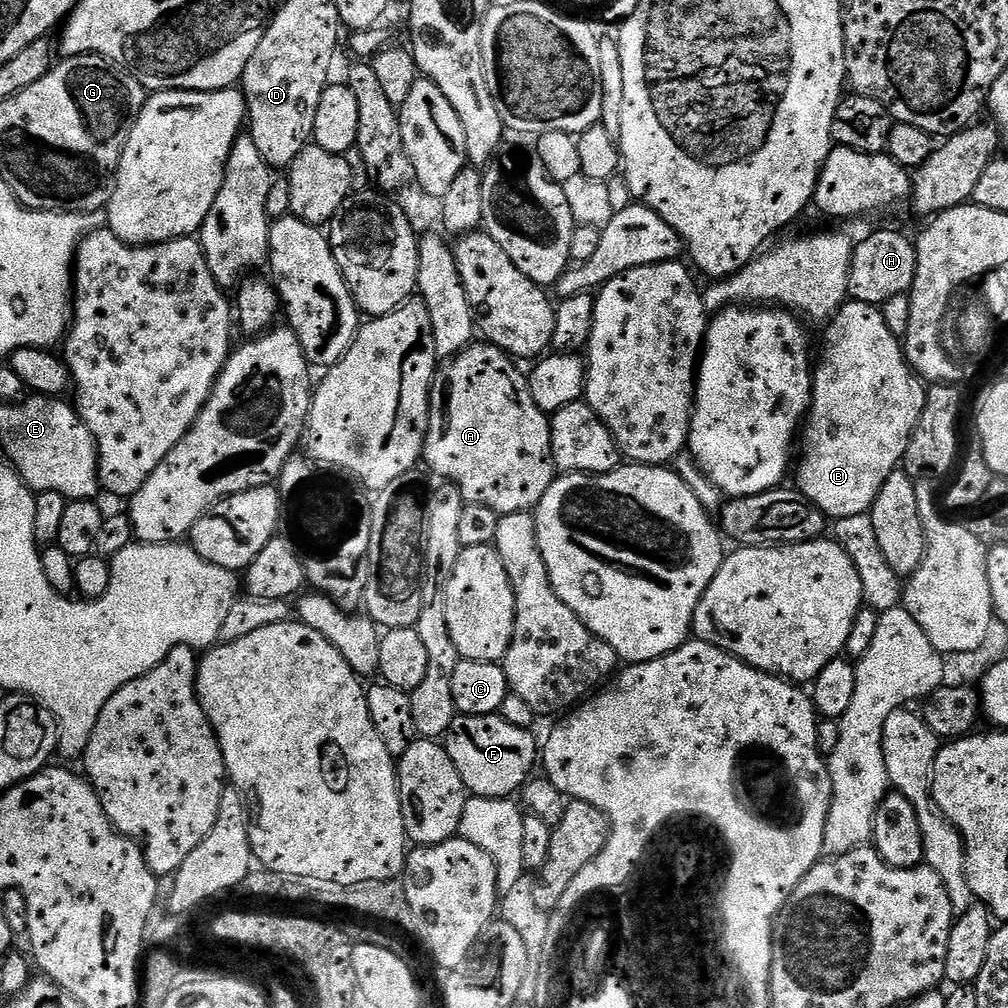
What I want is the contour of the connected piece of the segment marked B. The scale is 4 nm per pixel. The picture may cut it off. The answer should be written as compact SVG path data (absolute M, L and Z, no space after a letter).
M849 299L840 305L824 332L824 353L818 356L812 378L812 406L802 428L804 457L796 472L795 487L833 521L867 513L886 478L901 467L910 438L928 400L925 381L908 363L901 341L886 326L883 311L875 304Z

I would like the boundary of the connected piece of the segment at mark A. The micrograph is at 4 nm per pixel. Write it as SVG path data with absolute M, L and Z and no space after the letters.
M487 342L469 344L445 364L448 365L443 365L432 379L423 463L428 463L441 481L455 484L469 504L490 506L499 516L532 512L554 481L554 465L550 416L534 402L527 375L516 369L513 357Z

